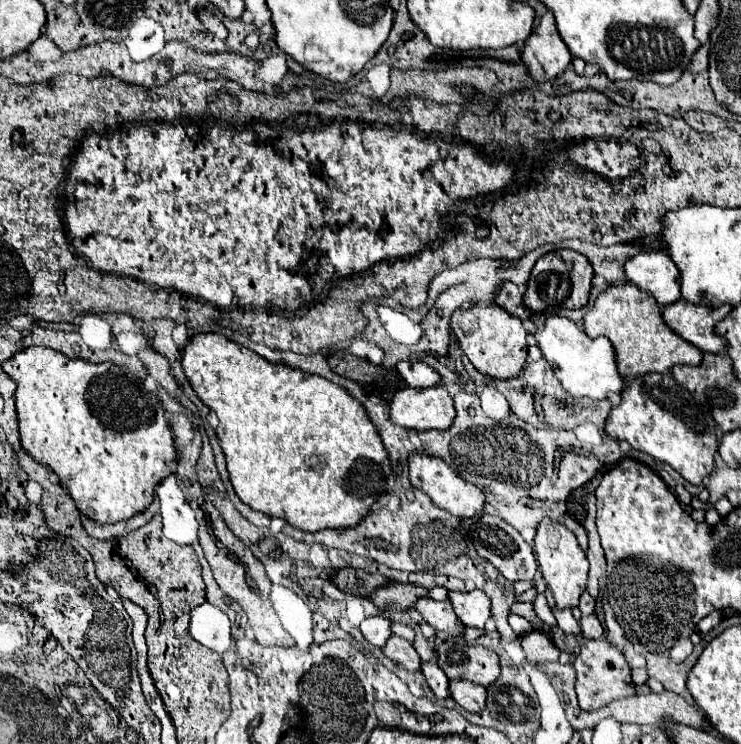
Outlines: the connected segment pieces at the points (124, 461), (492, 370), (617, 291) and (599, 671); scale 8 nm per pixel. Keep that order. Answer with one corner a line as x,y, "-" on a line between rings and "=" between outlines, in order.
32,346
32,348
26,348
18,354
14,354
12,358
8,358
4,364
2,364
2,370
16,382
16,412
18,412
18,428
20,428
20,444
24,448
24,452
34,458
38,464
50,468
58,478
60,482
68,488
72,500
76,502
76,508
88,516
90,520
98,522
98,524
114,524
114,522
120,522
120,520
128,520
132,518
134,514
142,512
146,506
150,506
152,502
152,496
154,496
154,488
160,484
162,478
170,476
172,470
170,470
170,462
176,460
176,450
174,450
174,436
170,432
170,424
168,420
164,418
164,406
160,404
158,396
156,394
150,394
144,390
142,382
126,372
122,372
116,364
110,364
110,362
104,362
104,364
90,364
86,360
72,360
72,358
66,358
62,352
56,352
52,348
44,348
44,346
=
490,304
456,310
450,318
450,328
458,338
462,352
470,358
478,372
500,380
514,378
522,372
526,364
526,330
522,328
520,318
508,314
504,308
=
622,282
618,286
612,284
596,298
592,310
588,310
588,314
584,316
584,330
590,338
606,336
612,342
616,352
616,366
624,380
650,372
664,374
670,372
676,364
698,366
702,360
702,352
698,348
676,336
664,324
656,300
630,282
=
606,638
602,640
580,640
578,654
574,658
576,668
576,694
582,710
598,710
610,704
612,700
626,698
634,694
634,684
630,678
630,668
624,660
624,656
608,644

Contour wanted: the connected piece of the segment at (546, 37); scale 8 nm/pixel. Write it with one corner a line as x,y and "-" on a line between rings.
546,12
540,24
534,26
520,50
520,58
526,66
528,78
532,78
536,84
554,80
572,62
572,56
558,36
554,16
550,12

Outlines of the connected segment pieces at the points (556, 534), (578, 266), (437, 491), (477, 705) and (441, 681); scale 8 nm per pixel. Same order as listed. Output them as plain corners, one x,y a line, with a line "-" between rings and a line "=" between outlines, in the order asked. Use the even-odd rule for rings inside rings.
544,518
536,528
534,550
536,550
536,562
542,570
542,576
556,598
556,606
560,610
578,606
578,598
586,588
586,580
588,580
588,560
584,550
578,546
576,534
568,530
564,524
=
554,250
542,256
526,284
524,292
524,306
532,312
548,312
548,310
562,310
562,308
582,308
588,304
590,296
590,280
594,270
590,262
574,250
-
552,306
552,308
550,308
=
410,454
408,458
408,470
410,470
410,484
418,490
422,490
424,494
428,494
432,498
432,502
442,508
442,510
448,510
450,514
458,516
458,518
472,518
476,516
478,512
484,512
484,492
462,480
460,476
456,476
452,472
452,468
438,456
428,456
428,454
=
450,680
450,696
468,712
480,712
486,702
486,688
474,682
=
424,662
422,664
422,674
426,678
428,688
434,692
436,700
444,700
448,696
448,678
446,678
444,670
434,662

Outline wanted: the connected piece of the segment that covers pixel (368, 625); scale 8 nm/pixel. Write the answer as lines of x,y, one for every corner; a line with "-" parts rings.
374,616
374,618
366,618
360,624
360,632
366,638
366,642
370,642
372,646
382,648
386,644
386,640
392,636
390,632
390,624
392,620
384,618
384,616

